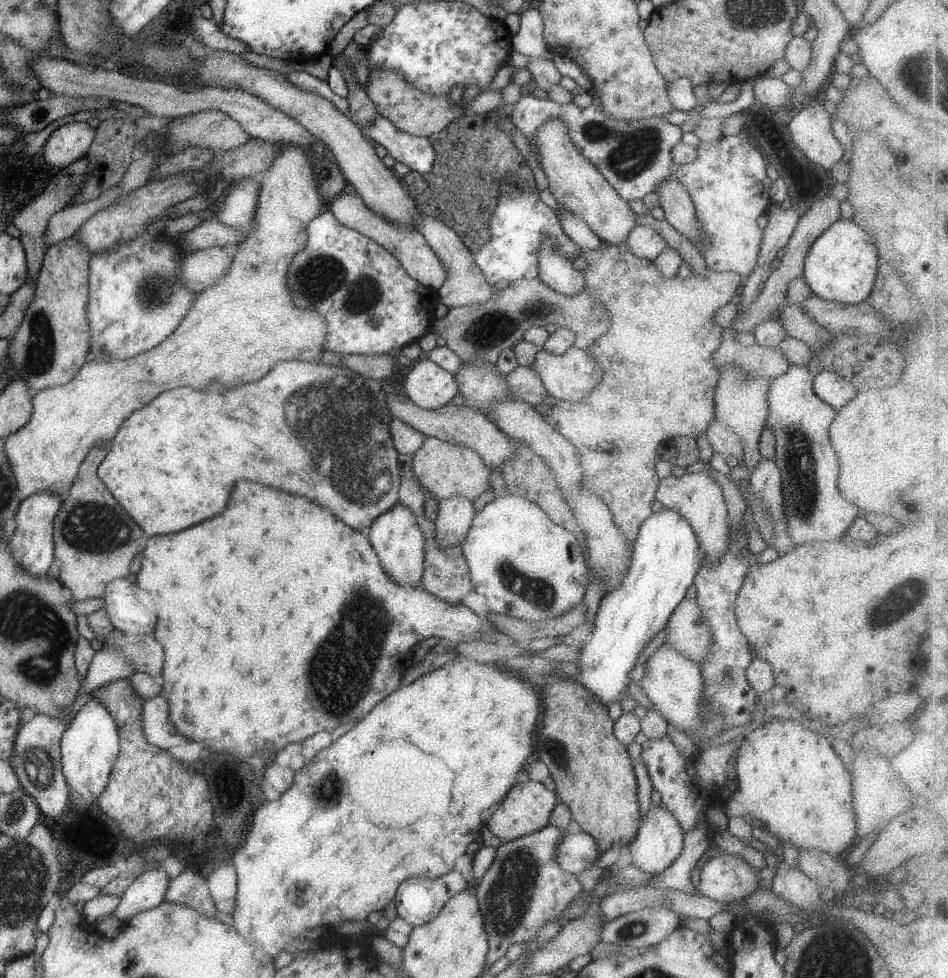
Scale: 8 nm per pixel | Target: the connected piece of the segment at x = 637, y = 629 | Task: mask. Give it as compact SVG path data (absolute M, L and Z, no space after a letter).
M675 510L653 512L640 526L638 536L633 542L631 563L626 576L614 590L602 598L592 624L590 641L581 646L582 654L577 660L580 662L581 672L574 677L575 680L598 697L606 708L612 702L620 702L628 694L626 688L632 682L628 673L635 666L636 658L644 646L667 625L674 609L685 599L686 590L693 584L703 556L694 529Z

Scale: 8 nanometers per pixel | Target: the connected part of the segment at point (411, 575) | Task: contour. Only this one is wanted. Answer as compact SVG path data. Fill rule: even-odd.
M400 502L396 503L394 507L374 519L366 534L387 575L399 585L420 586L425 569L425 538L412 509Z

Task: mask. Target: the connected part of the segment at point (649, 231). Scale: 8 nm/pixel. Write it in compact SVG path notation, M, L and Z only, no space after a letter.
M638 225L628 233L624 242L637 257L653 261L667 246L666 239L648 225Z

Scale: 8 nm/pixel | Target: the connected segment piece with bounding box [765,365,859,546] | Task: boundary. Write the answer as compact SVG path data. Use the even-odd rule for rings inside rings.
M790 365L784 374L772 380L767 394L769 411L765 422L765 426L771 429L775 436L774 461L781 472L785 521L789 524L788 532L795 546L839 539L858 516L859 509L844 500L837 487L839 456L829 439L829 428L837 409L816 396L813 389L815 375L808 371L807 366Z

